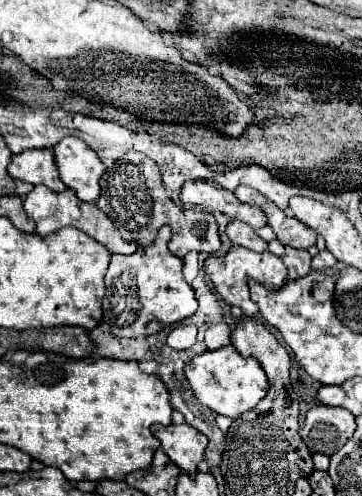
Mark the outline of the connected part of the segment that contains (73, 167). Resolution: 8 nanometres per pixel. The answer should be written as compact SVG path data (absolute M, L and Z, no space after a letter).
M63 137L53 147L53 153L61 181L73 189L81 201L97 201L101 193L99 179L105 173L99 155L77 137Z

